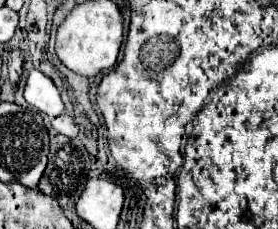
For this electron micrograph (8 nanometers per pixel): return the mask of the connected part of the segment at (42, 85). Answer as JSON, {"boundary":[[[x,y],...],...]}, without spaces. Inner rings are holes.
{"boundary":[[[32,69],[28,73],[24,99],[28,101],[30,107],[34,107],[36,111],[40,111],[48,117],[56,117],[56,115],[64,113],[64,103],[60,99],[56,85],[52,83],[52,79],[48,79],[38,69]]]}

